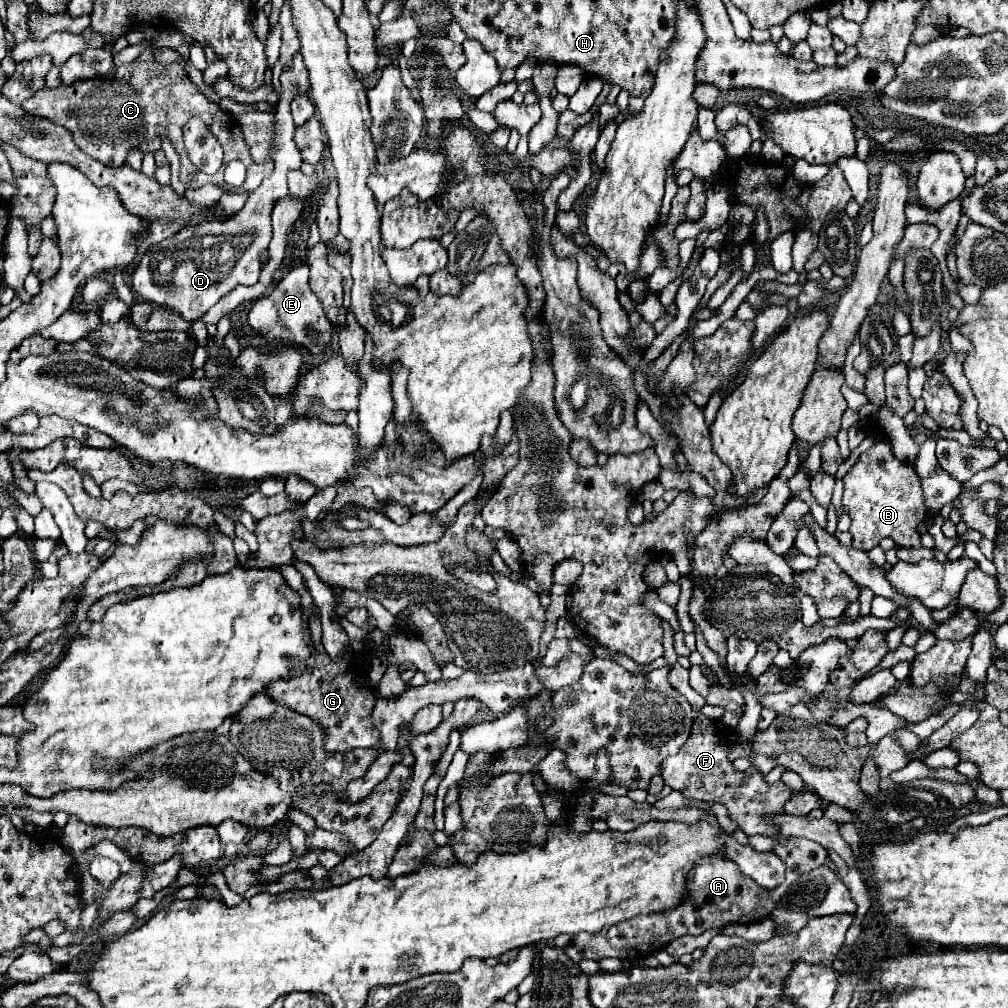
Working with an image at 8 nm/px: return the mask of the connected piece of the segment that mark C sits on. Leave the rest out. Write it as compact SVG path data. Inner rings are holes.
M148 47L143 51L128 69L114 69L98 79L78 81L68 87L66 85L60 85L56 89L44 87L36 95L32 95L22 105L22 109L36 117L46 117L52 123L60 123L74 135L76 145L84 153L92 155L94 159L102 161L104 165L116 165L116 167L126 161L126 155L130 149L138 147L146 137L150 139L150 123L152 123L152 127L156 127L156 133L170 137L170 141L174 143L174 147L180 155L180 161L182 161L180 179L184 181L186 187L198 187L198 181L202 185L202 179L198 177L200 173L196 173L194 165L190 163L186 149L184 149L184 139L182 139L182 129L192 115L198 116L206 126L207 122L216 117L216 122L210 125L210 130L224 147L224 163L238 159L246 167L250 167L250 171L248 171L250 183L244 183L240 187L240 191L254 191L260 185L260 179L264 175L270 175L270 171L274 167L272 163L262 163L262 165L254 163L238 121L232 115L220 111L220 107L216 103L212 103L198 89L198 85L188 77L188 73L180 65L156 63L154 47ZM74 97L76 97L76 105L70 107Z

